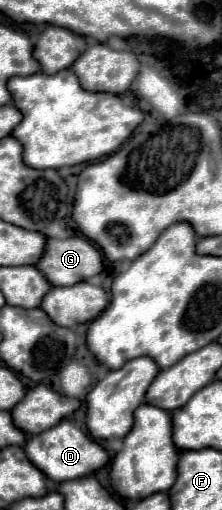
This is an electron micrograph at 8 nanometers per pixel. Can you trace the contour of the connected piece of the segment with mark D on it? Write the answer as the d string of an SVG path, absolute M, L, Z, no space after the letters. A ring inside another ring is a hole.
M64 419L60 425L44 431L44 433L38 433L38 435L32 435L26 445L24 445L24 451L28 455L28 459L46 473L46 477L52 481L52 483L60 483L60 481L74 481L76 477L86 477L102 467L108 465L110 461L110 455L108 451L94 443L80 427L76 427L72 421Z

